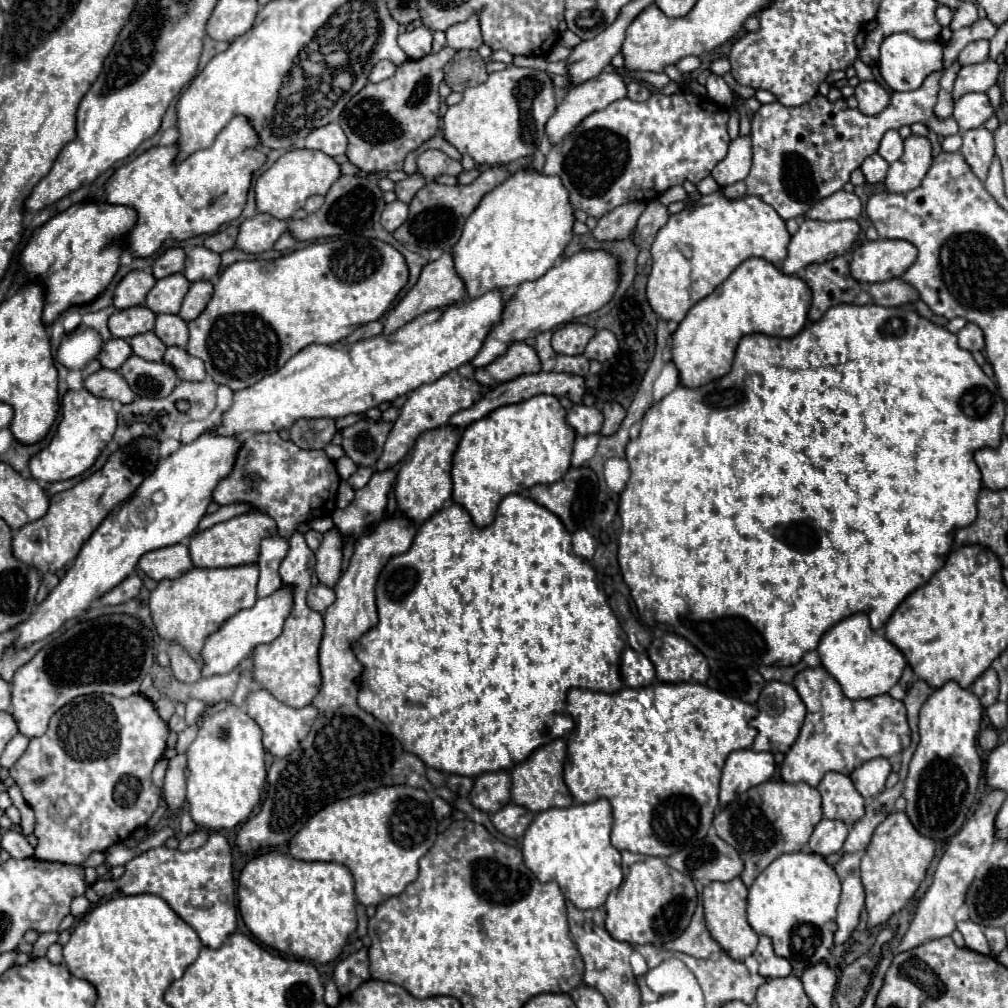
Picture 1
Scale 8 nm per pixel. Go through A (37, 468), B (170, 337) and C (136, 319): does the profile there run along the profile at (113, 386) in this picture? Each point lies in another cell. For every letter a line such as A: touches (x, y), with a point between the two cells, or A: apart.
A: touches (98, 396)
B: apart
C: apart

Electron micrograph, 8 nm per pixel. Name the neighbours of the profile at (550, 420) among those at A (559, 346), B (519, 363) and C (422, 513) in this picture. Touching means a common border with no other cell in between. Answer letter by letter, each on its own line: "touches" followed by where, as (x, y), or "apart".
A: apart
B: apart
C: touches (450, 466)

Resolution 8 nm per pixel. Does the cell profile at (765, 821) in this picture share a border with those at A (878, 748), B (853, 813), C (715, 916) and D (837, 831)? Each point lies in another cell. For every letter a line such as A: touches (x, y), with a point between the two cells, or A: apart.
A: touches (797, 782)
B: touches (820, 801)
C: touches (743, 882)
D: touches (813, 831)

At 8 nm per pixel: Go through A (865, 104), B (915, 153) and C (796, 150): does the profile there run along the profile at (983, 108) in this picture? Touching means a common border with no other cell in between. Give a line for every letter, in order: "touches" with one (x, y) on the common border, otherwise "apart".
A: apart
B: apart
C: touches (956, 122)

